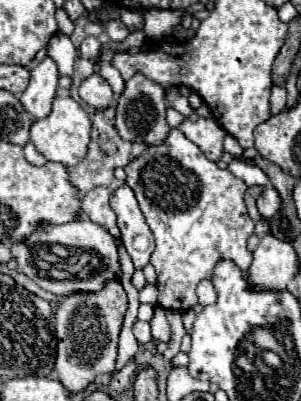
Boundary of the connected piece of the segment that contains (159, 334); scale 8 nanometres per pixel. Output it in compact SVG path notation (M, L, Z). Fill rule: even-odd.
M155 305L155 313L153 313L153 319L149 321L149 325L151 325L155 341L165 341L167 343L171 339L171 329L169 329L169 323L167 323L163 307Z

